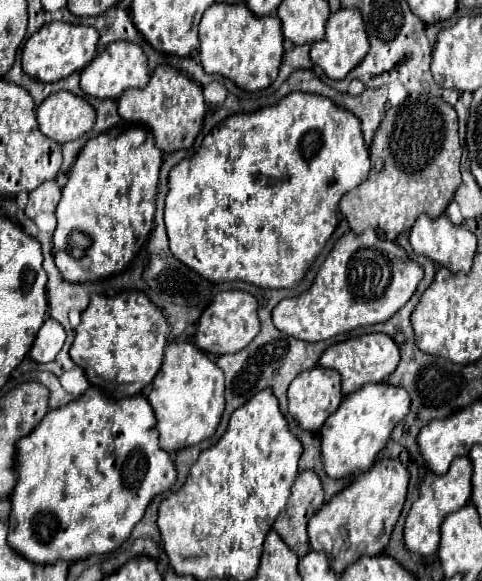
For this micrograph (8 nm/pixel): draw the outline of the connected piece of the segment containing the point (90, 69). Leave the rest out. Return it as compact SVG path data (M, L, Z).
M117 42L117 44L109 44L109 48L97 56L93 62L89 62L83 70L81 70L81 90L93 98L119 98L125 90L129 88L145 88L145 84L149 82L149 68L147 68L147 56L141 52L141 46L137 44L129 44L129 42Z

